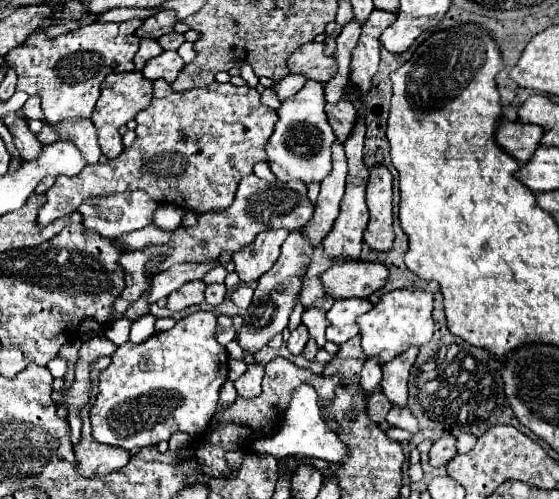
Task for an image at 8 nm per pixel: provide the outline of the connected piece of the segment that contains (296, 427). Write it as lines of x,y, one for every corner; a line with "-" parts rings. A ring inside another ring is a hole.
301,385
293,391
293,399
289,409
285,411
281,423
275,427
273,433
261,437
255,441
253,451
259,455
273,455
277,459
287,457
287,455
305,455
305,457
317,457
325,461
343,461
343,457
351,455
351,449
347,443
337,437
337,433
331,433
323,419
319,417
319,407
317,407
317,393
309,385

